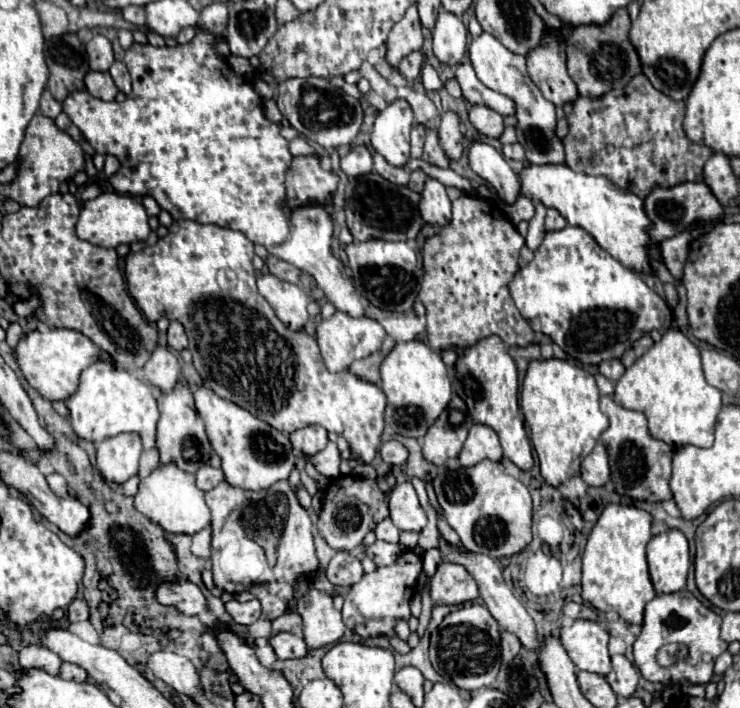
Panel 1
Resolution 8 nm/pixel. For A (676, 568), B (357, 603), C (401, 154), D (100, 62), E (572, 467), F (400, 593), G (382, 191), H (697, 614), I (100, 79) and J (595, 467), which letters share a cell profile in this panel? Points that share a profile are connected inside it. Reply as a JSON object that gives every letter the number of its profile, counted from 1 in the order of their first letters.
{"A":1,"B":2,"C":3,"D":4,"E":5,"F":2,"G":6,"H":7,"I":8,"J":9}

